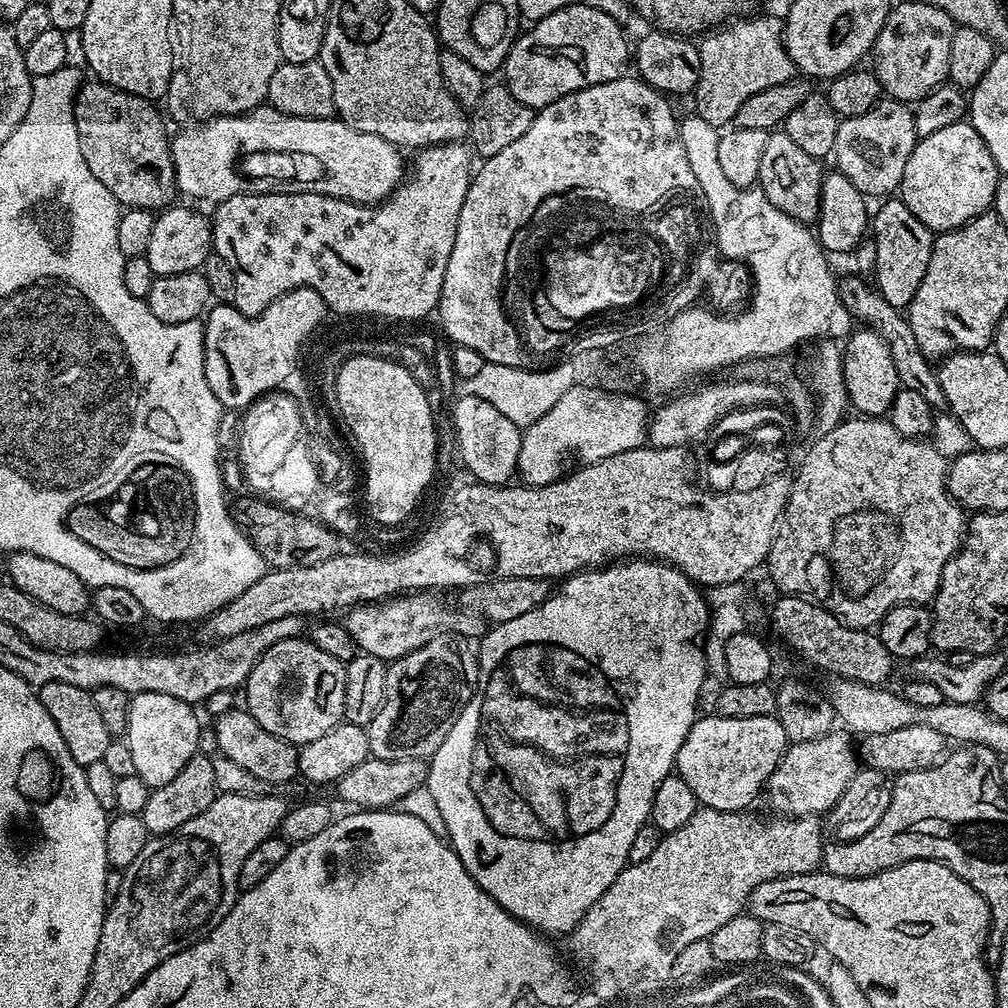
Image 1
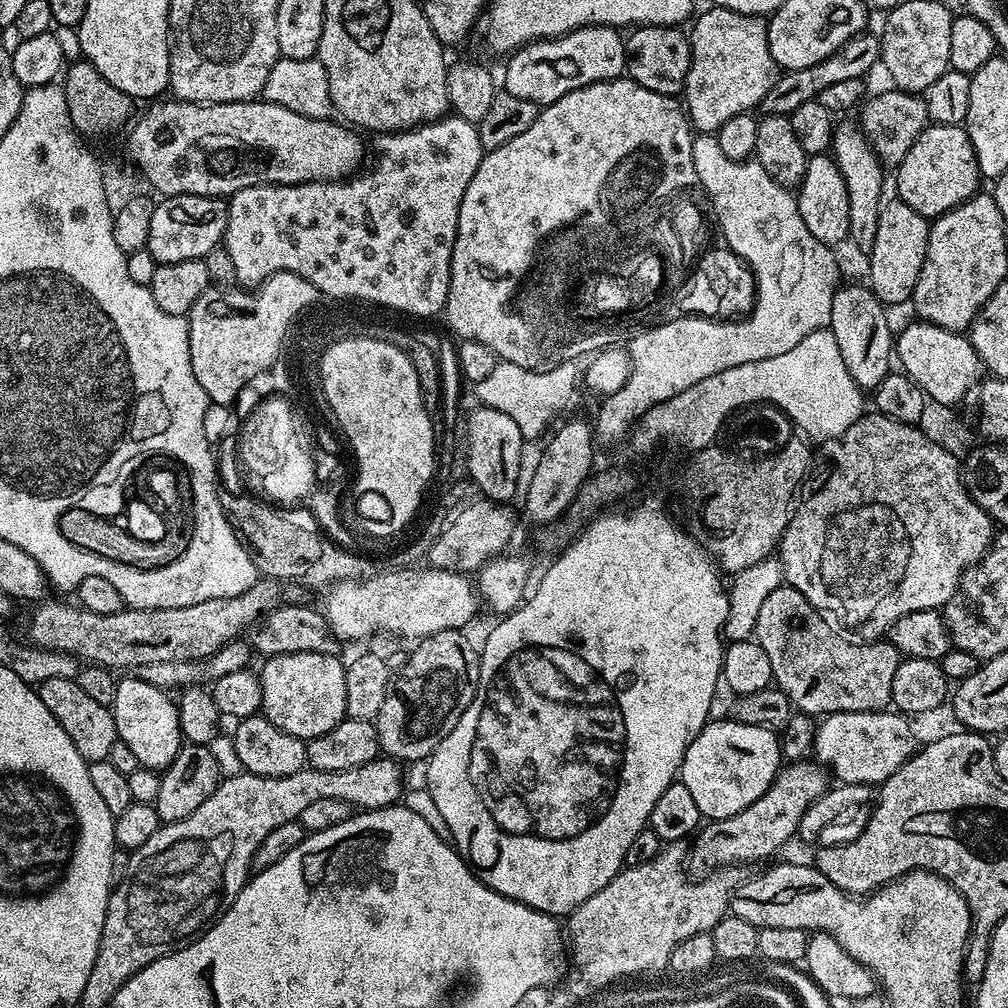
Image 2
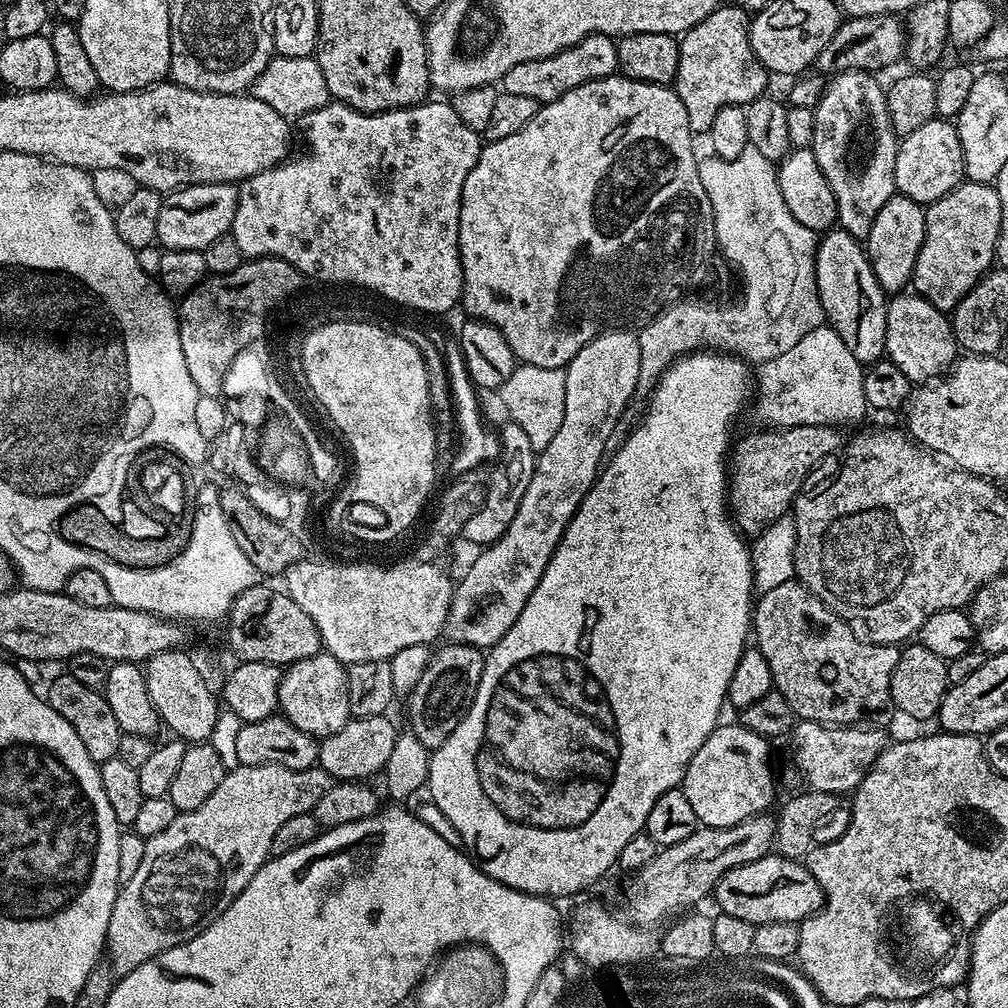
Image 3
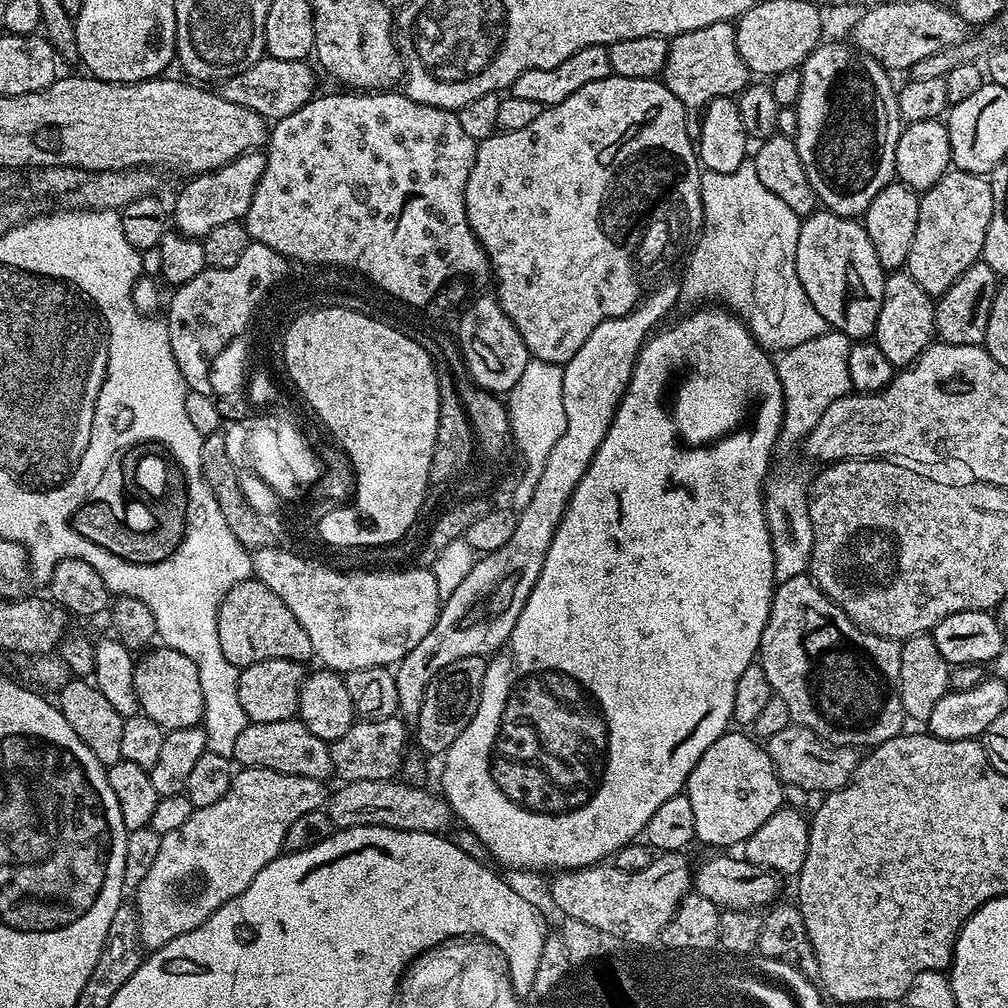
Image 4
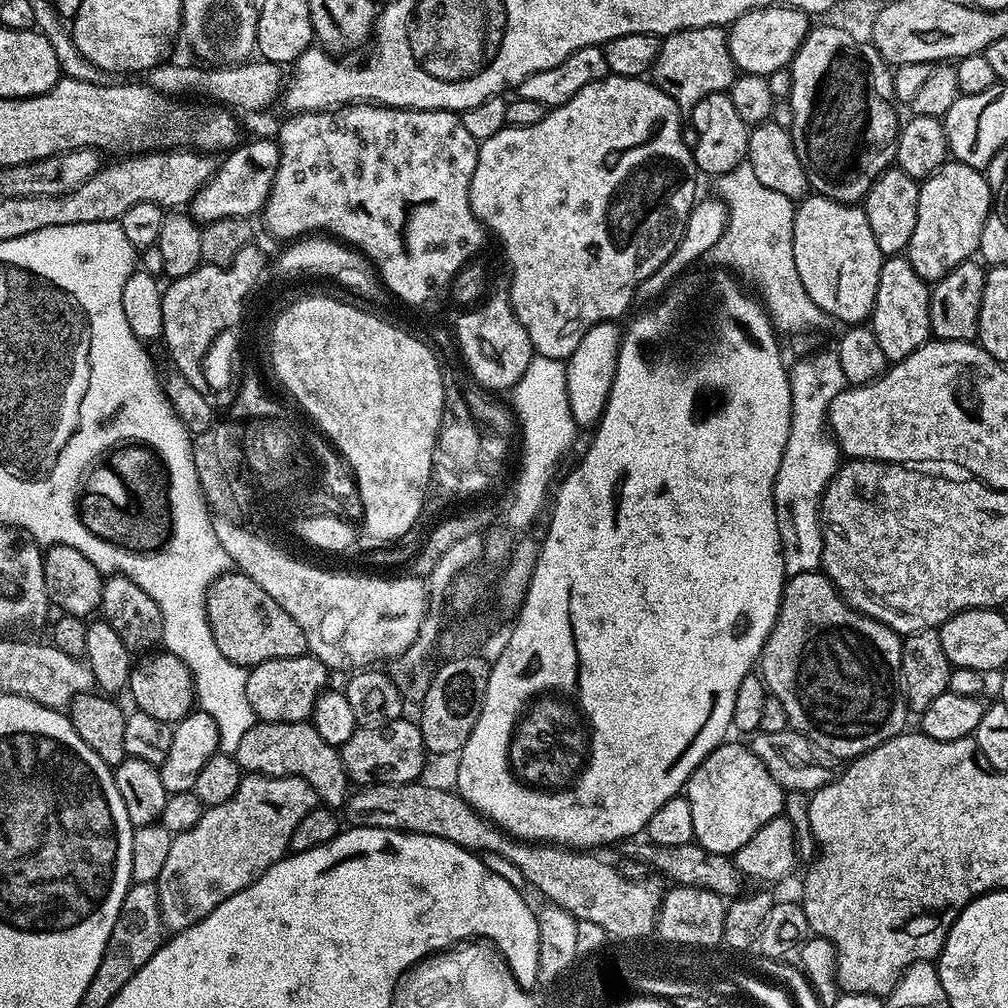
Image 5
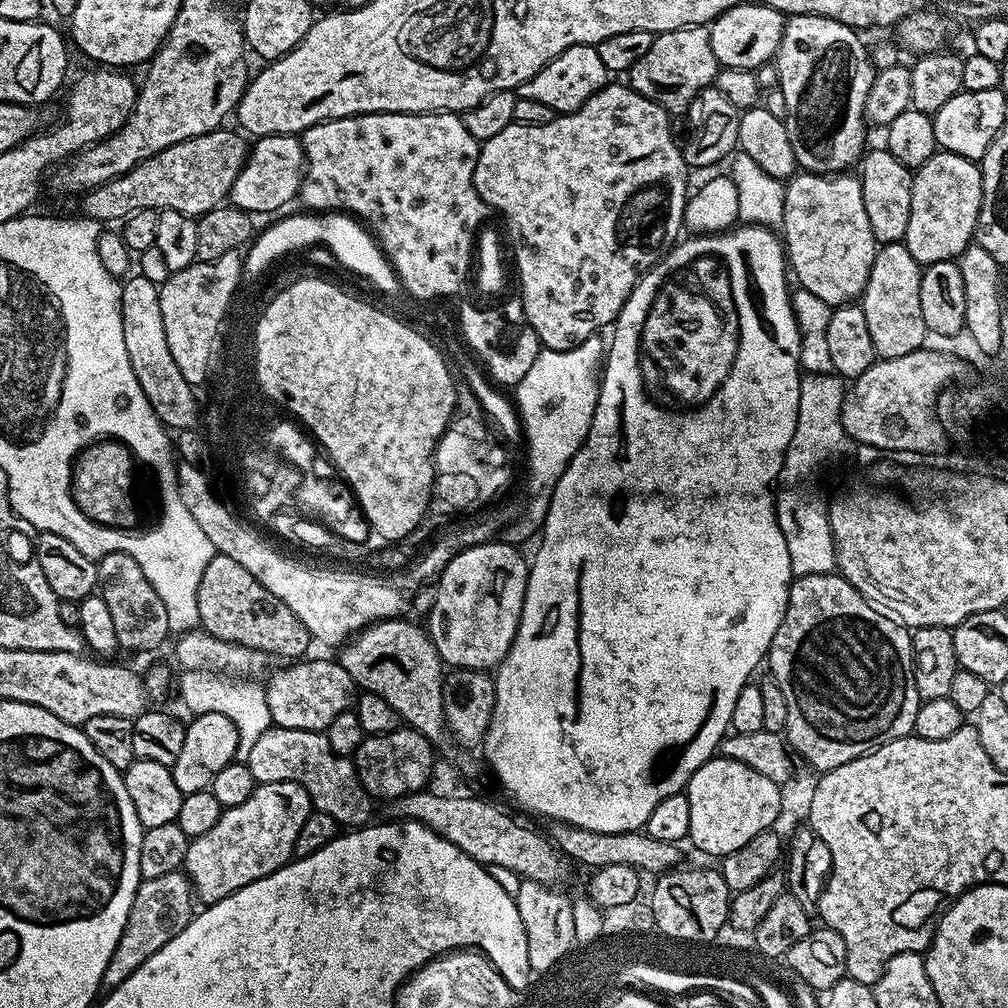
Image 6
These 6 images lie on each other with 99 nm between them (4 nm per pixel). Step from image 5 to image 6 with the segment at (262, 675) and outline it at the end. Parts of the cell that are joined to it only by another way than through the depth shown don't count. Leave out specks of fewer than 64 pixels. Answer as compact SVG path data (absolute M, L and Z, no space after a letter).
M302 658L267 677L264 697L272 723L282 729L325 731L338 714L349 709L354 696L354 683L338 660Z

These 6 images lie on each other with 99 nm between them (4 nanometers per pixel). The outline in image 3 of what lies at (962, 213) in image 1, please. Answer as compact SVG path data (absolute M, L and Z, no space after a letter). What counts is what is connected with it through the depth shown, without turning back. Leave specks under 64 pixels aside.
M937 118L926 122L926 126L918 126L914 134L899 141L894 162L895 191L899 195L927 206L950 194L950 190L957 188L964 179L962 142L951 119Z

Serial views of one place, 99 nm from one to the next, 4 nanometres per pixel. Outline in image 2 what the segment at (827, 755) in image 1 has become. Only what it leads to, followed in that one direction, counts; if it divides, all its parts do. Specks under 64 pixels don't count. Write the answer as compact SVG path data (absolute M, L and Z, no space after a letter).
M792 762L781 767L776 773L776 781L769 786L766 794L762 794L762 798L758 798L758 802L730 818L705 823L695 833L696 845L690 848L687 867L696 874L711 874L731 869L731 864L752 864L755 860L774 855L791 836L799 833L802 814L806 814L808 807L829 787L829 773L819 763Z

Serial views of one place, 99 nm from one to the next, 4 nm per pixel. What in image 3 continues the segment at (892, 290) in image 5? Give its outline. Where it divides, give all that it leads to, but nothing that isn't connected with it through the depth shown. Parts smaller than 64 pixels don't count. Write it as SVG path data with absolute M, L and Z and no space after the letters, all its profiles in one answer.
M896 294L888 300L884 350L887 359L892 360L894 366L898 366L898 370L902 370L902 374L906 374L906 378L916 386L927 384L947 373L958 359L958 345L952 332L951 319L939 312L925 296L915 294Z

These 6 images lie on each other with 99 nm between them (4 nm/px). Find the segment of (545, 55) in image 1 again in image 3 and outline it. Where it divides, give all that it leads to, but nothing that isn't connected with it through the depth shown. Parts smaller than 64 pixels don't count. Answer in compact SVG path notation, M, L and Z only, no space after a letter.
M588 36L582 42L570 46L553 56L541 60L522 62L514 66L504 76L503 91L510 94L523 94L525 98L534 98L541 102L557 100L562 94L574 90L591 80L601 80L613 75L618 68L618 54L616 53L616 40L610 36Z

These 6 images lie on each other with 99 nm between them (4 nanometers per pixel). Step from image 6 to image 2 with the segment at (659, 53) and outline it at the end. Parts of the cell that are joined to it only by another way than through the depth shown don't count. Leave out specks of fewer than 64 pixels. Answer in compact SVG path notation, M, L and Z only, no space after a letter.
M715 6L709 8L709 12L695 17L696 25L690 31L692 57L682 93L682 104L691 127L700 134L715 134L730 118L745 115L752 108L755 109L778 77L776 63L770 54L767 23L759 16L738 14Z

